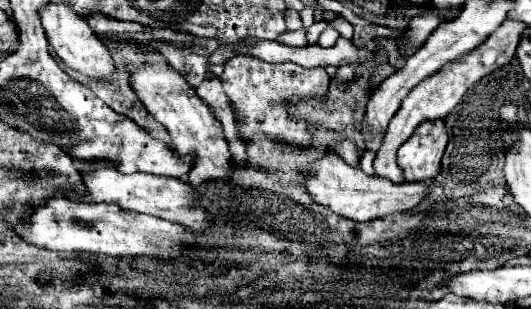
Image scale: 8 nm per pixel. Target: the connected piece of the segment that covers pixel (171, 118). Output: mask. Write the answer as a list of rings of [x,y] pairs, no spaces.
[[[125,44],[121,46],[121,50],[111,52],[111,56],[117,68],[127,68],[131,72],[133,90],[147,106],[147,110],[155,116],[155,120],[169,130],[171,144],[175,146],[175,150],[181,156],[183,152],[195,152],[195,168],[191,168],[187,176],[189,182],[201,184],[205,180],[225,178],[231,168],[231,152],[223,136],[223,126],[213,118],[209,106],[201,98],[197,98],[195,90],[181,78],[181,74],[173,70],[165,62],[165,58],[157,54],[153,48],[143,52],[133,44]]]

